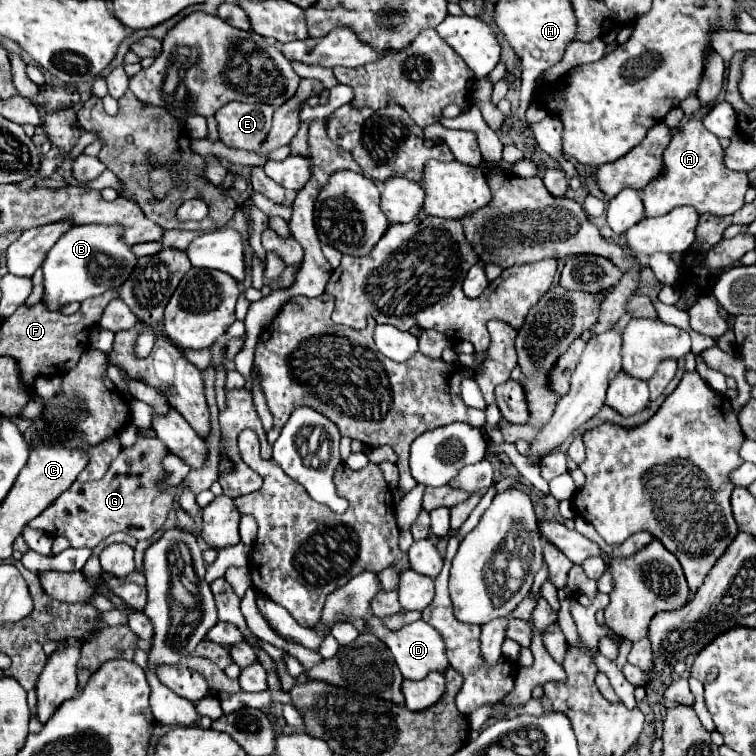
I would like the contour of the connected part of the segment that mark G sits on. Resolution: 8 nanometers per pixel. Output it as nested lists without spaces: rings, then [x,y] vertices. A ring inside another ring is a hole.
[[[140,434],[132,448],[120,452],[104,478],[94,482],[74,482],[70,490],[66,490],[28,526],[50,536],[66,536],[72,548],[94,548],[114,532],[126,532],[136,540],[152,538],[174,506],[174,490],[158,490],[156,484],[162,478],[160,464],[166,454],[168,448],[156,436]]]

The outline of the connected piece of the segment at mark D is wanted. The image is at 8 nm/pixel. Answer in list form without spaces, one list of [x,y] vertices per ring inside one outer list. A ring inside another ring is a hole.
[[[372,618],[368,622],[370,622],[370,632],[376,634],[390,648],[390,652],[406,680],[424,680],[424,676],[428,676],[430,672],[444,672],[450,666],[448,658],[446,658],[446,646],[444,646],[442,636],[436,632],[436,628],[426,624],[424,620],[416,620],[396,632],[384,628],[380,618]]]

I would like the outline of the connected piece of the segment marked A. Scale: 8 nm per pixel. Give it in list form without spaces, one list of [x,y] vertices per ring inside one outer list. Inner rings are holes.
[[[686,120],[664,152],[664,176],[658,176],[642,190],[646,218],[664,216],[678,206],[694,206],[700,214],[710,212],[714,216],[728,216],[736,212],[744,204],[742,200],[750,184],[744,172],[734,172],[724,166],[722,152],[718,138],[704,128],[702,120]]]

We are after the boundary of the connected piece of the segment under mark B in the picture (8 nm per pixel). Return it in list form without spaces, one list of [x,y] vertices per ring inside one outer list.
[[[84,224],[72,226],[48,252],[42,270],[44,270],[44,304],[50,310],[56,310],[68,302],[82,302],[92,296],[100,296],[106,290],[120,288],[128,280],[132,268],[136,266],[136,256],[128,244],[122,240],[124,226],[104,226],[104,224]]]

